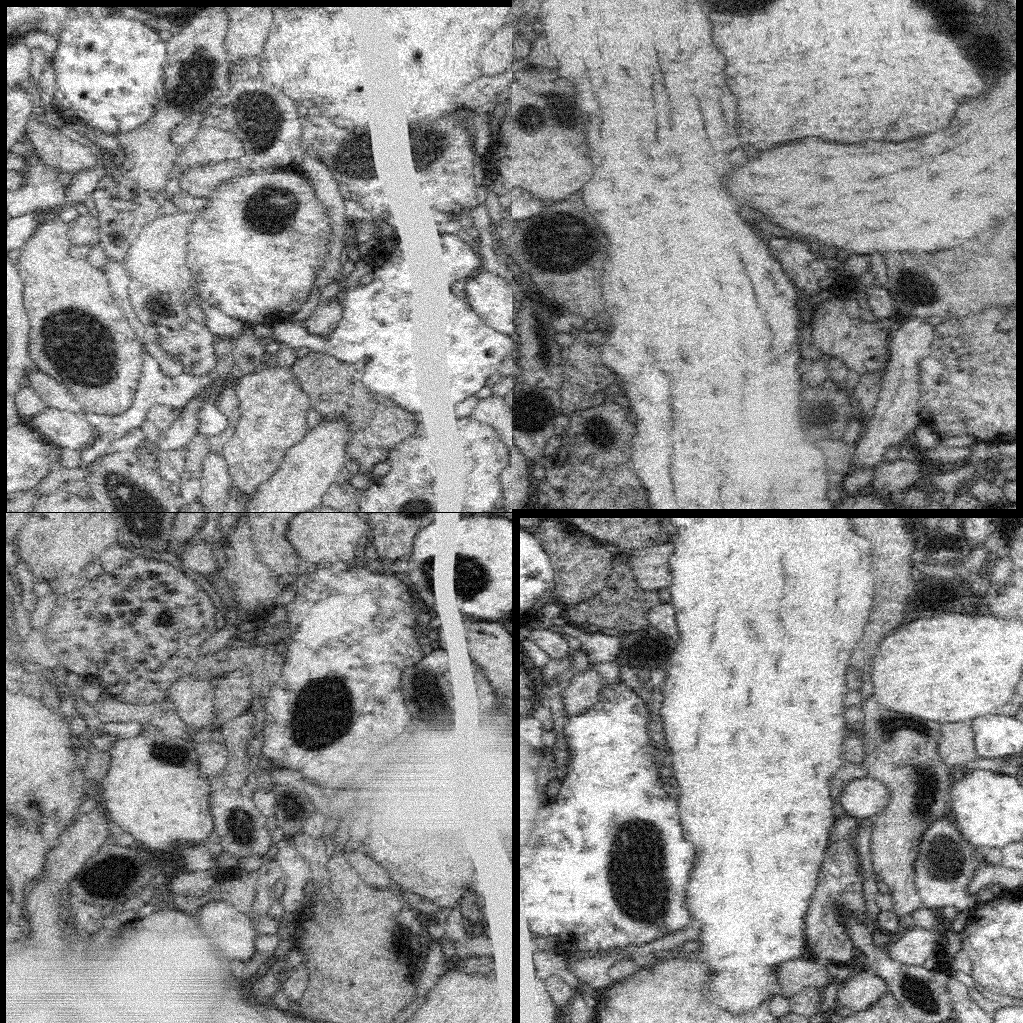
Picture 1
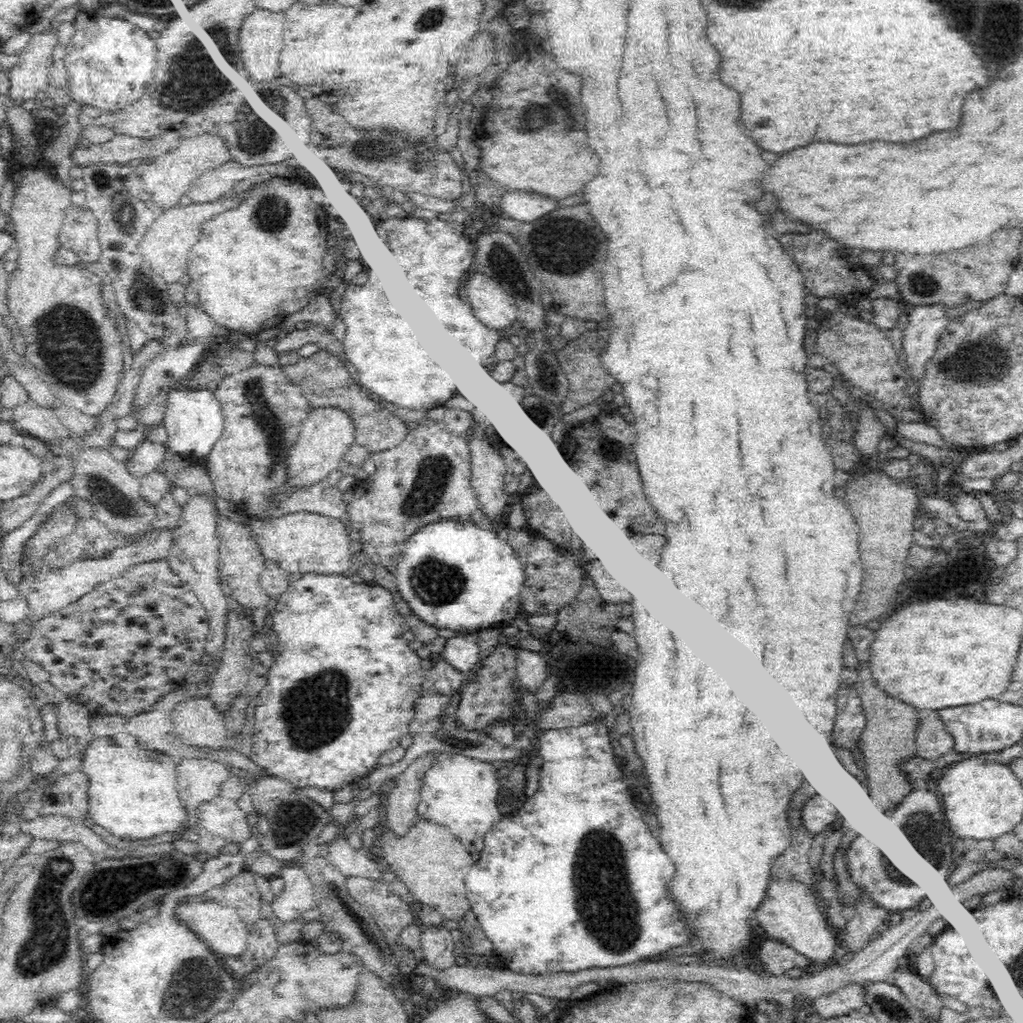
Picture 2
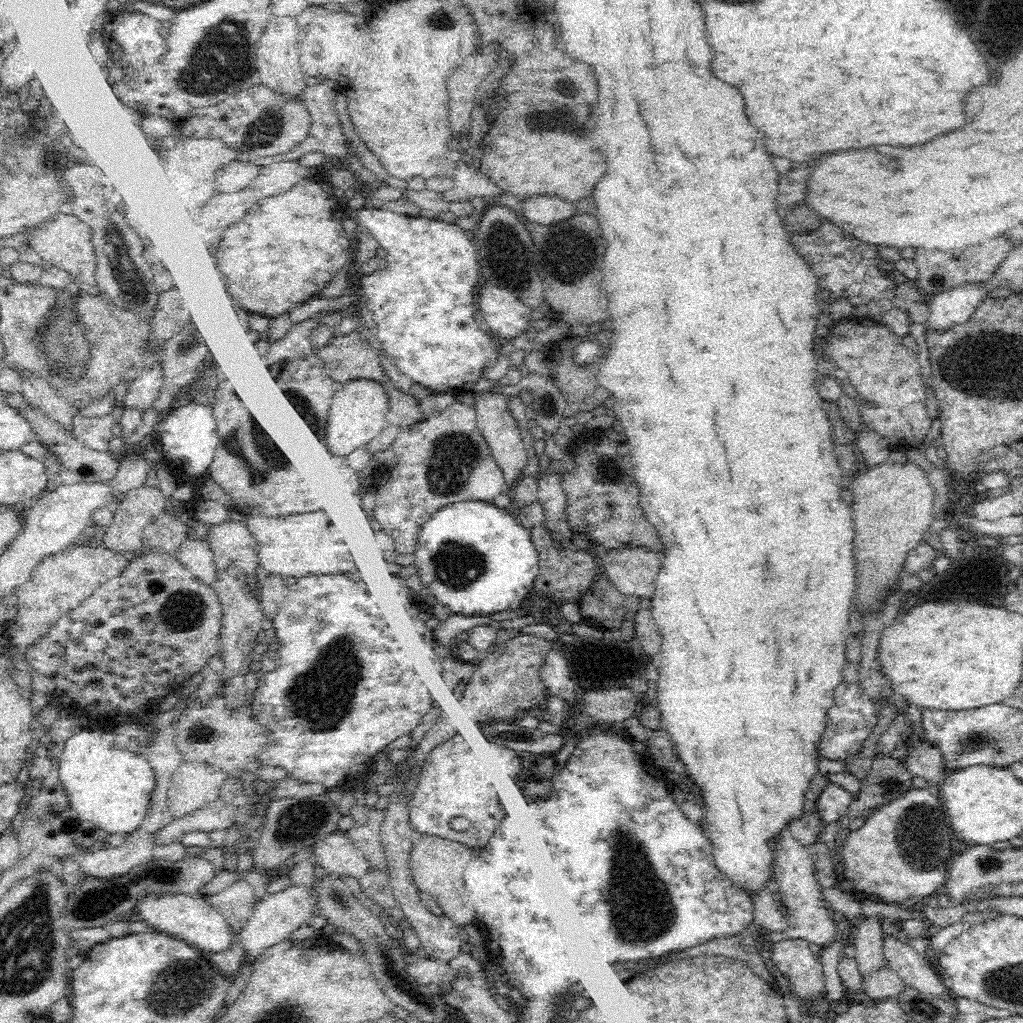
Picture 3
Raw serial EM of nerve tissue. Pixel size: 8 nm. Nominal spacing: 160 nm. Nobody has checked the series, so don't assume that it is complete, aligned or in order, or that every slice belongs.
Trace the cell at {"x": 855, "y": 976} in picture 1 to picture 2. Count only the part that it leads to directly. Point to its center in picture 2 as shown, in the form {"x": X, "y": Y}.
{"x": 840, "y": 1003}

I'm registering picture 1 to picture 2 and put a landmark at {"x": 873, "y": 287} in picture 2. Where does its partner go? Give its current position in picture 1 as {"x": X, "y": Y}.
{"x": 869, "y": 289}

